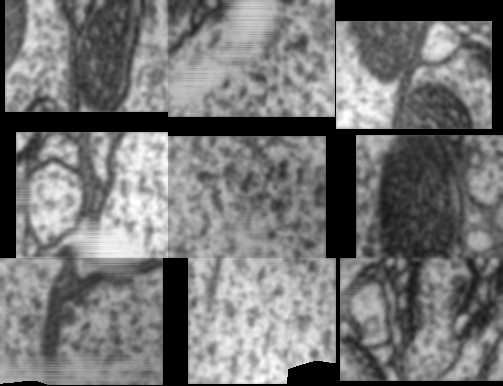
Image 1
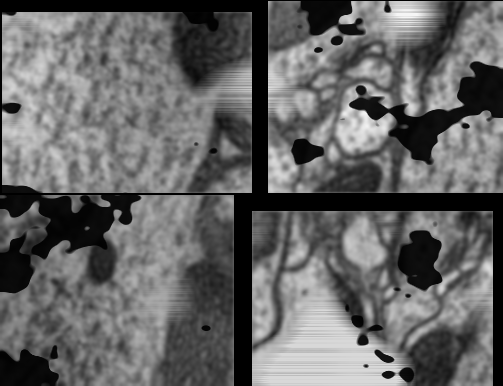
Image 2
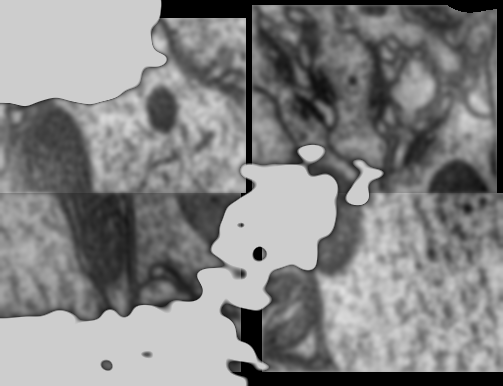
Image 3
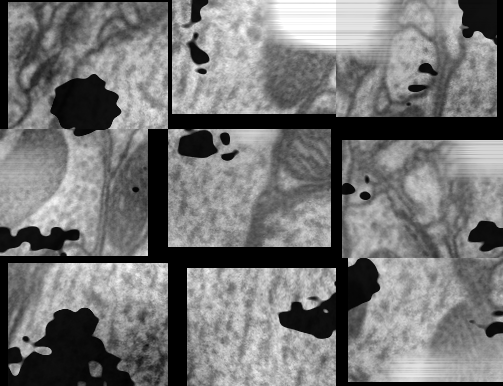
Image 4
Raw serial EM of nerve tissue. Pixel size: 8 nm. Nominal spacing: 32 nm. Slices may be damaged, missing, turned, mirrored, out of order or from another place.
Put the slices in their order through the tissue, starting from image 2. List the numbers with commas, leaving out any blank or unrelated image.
2, 3, 4, 1

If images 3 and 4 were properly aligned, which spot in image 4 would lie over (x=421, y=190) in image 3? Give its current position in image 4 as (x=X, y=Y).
(x=75, y=151)

